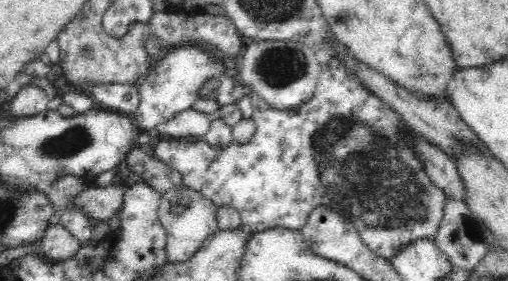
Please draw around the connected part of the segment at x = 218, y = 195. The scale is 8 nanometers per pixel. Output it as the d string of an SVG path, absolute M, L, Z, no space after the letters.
M333 57L326 64L321 66L322 72L320 80L316 85L313 97L298 108L283 111L276 110L258 93L255 93L255 91L249 93L253 110L252 119L257 124L257 129L248 143L241 144L234 141L226 148L215 149L202 138L194 142L188 142L187 139L178 138L162 139L154 147L154 157L179 172L179 174L181 174L182 185L185 185L188 189L196 193L201 193L203 197L209 199L217 207L219 207L219 205L231 205L231 207L235 208L240 214L241 222L243 226L245 226L247 233L253 232L253 234L257 234L278 226L289 230L302 230L303 225L306 225L311 211L319 208L320 205L325 205L329 210L337 211L345 220L355 226L365 245L367 245L368 249L371 249L373 254L387 260L395 254L395 251L399 250L399 247L411 244L415 239L433 240L444 215L443 211L446 196L441 189L438 189L438 187L429 180L429 176L427 176L425 170L423 170L423 164L421 164L421 162L413 156L413 152L407 148L407 142L403 140L403 131L405 131L407 125L397 116L395 110L389 109L389 106L381 102L377 96L373 96L373 94L361 84L361 80L353 78L353 76L345 70L345 66L341 64L339 58Z

